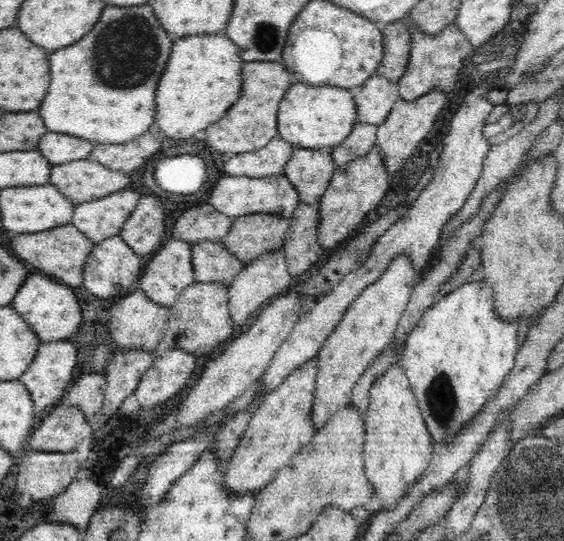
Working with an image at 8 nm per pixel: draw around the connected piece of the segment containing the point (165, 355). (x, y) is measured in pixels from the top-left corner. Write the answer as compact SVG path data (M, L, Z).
M163 348L154 359L154 365L142 375L133 395L141 407L147 409L175 397L181 389L187 387L196 363L194 354Z

